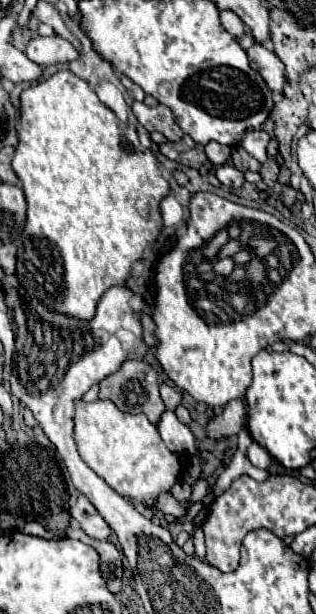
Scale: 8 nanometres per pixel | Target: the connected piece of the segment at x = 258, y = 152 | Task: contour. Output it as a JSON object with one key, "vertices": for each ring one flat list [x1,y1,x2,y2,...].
{"vertices":[[250,130,250,132,244,134,240,146,252,158,256,158,258,162,266,162,266,146,268,146,268,142,270,142,268,132,264,132,264,130]]}

